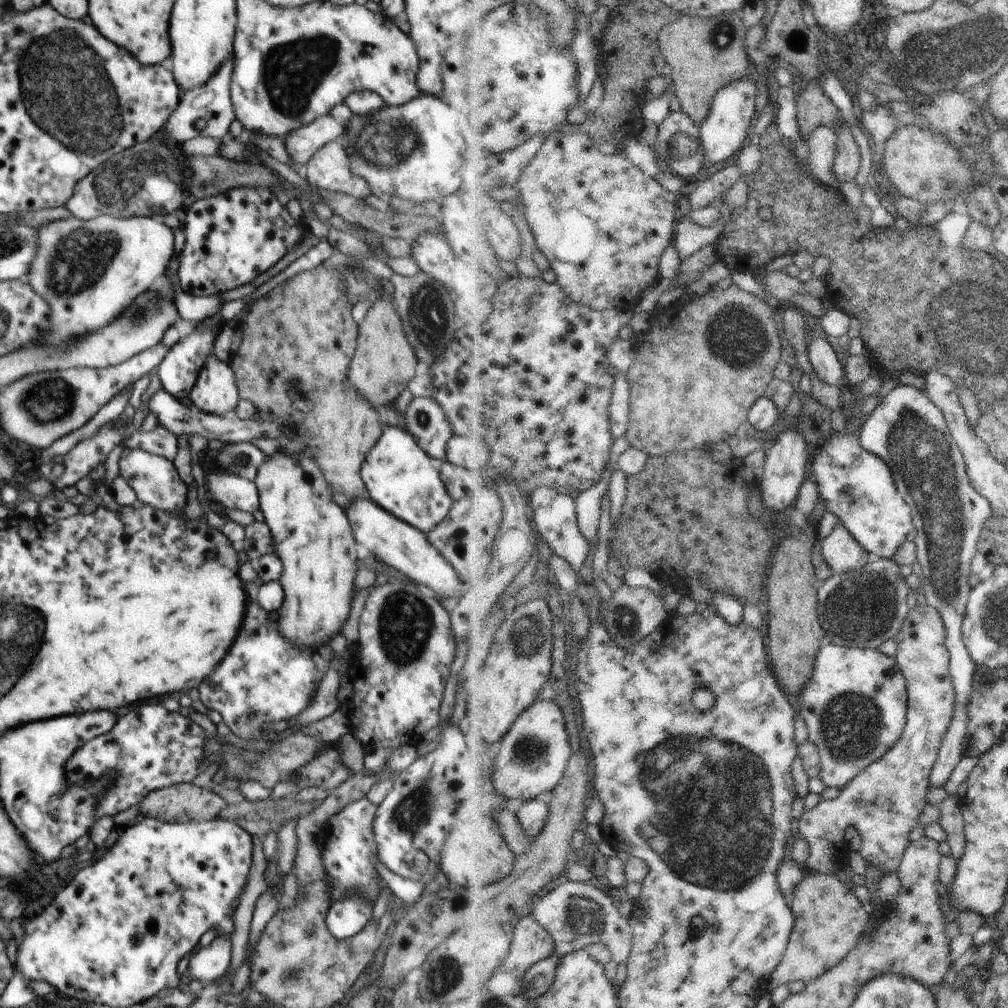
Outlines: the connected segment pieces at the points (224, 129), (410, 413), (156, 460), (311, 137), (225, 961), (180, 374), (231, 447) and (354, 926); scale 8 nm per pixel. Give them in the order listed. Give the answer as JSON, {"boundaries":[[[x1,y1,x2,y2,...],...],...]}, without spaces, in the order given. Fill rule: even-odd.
{"boundaries":[[[234,59,230,60,232,62,222,64,218,74,214,78,210,78,210,82,200,88,185,91,181,95,176,110,172,112,163,126,169,144,179,148,185,141,197,136,212,137,214,140,220,141,229,132,230,124,236,119,234,105,230,96,230,83,235,64],[194,120,196,120,196,126,194,126]],[[414,397,405,414,405,428,408,430,426,454,434,460,436,464,445,460,445,448,448,440,452,438,453,430,449,420,446,418,442,407,433,397]],[[126,447,119,458,119,474,128,481,137,498,146,504,171,513,183,512,189,490,178,476,173,462,142,449,129,449]],[[330,113,314,122,302,125,284,137,285,147,292,161,292,168,306,166,314,153,328,141,334,141,345,131,346,123,340,123]],[[216,937,208,946,190,955,184,962,190,976,203,984,209,984,223,976,232,960,231,937]],[[216,314,214,317,208,317,201,323,193,324,194,330,187,336,184,336,184,340,179,340,171,346,164,360,157,366,157,374,161,380,162,389,179,401,188,398,197,381,199,372,206,362,207,356,214,349,215,338,224,322,224,319,219,314]],[[249,442,225,444,215,460,220,470,237,474,253,481,256,478,258,467,267,459,267,455]],[[346,895,332,902,325,921,337,939,358,934,372,919,375,902,360,895]]]}

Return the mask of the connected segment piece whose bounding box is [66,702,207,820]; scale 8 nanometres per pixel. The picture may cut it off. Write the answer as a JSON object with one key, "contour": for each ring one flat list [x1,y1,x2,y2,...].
{"contour":[[136,704,118,724,104,736,84,744,66,764,66,774,72,784,84,784,92,778,111,776,111,786,99,799,97,820,104,815,118,814,134,806,149,793,178,783,191,783,201,772,200,761,206,758,203,746,206,733,189,717,168,711,163,704]]}

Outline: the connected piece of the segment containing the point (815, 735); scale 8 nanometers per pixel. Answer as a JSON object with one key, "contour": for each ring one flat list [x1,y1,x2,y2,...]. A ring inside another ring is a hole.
{"contour":[[828,641,820,651,817,658,817,670,814,671,813,678,809,682,809,686,805,691,801,692,799,700,796,702,799,706,799,711,802,716,808,720,810,724,810,740,815,742,820,748,822,759,822,772,820,778,825,783,826,787,840,788,844,790,848,785,854,782,857,776,860,776,869,766,882,760,905,735,909,723,909,680,906,678,905,672,902,670,901,664,897,657,890,656,880,649,863,649,858,647,845,647,837,645,834,642]]}

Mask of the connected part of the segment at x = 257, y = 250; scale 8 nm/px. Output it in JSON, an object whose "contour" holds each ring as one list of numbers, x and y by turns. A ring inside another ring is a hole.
{"contour":[[234,187,220,195,197,199,187,210,183,225,185,243,179,256,177,280,180,289,197,297,220,295,250,284,310,234,304,217,294,218,268,187]]}

